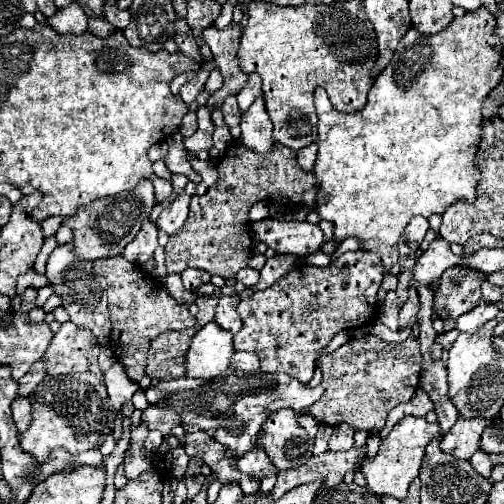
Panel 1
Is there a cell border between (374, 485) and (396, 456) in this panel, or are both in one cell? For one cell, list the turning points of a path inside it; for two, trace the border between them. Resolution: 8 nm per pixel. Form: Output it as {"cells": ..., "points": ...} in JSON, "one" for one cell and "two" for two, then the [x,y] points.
{"cells":"one","points":[[380,468]]}

